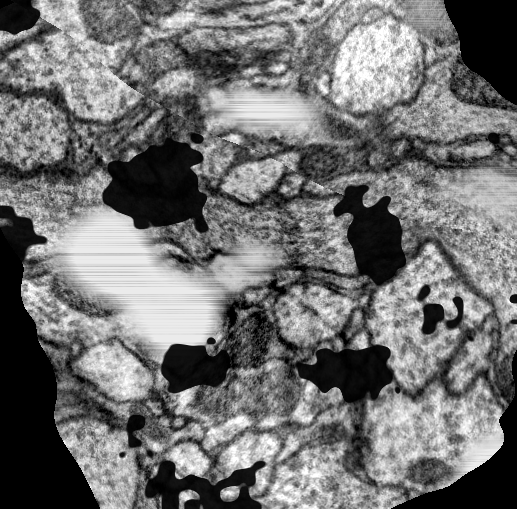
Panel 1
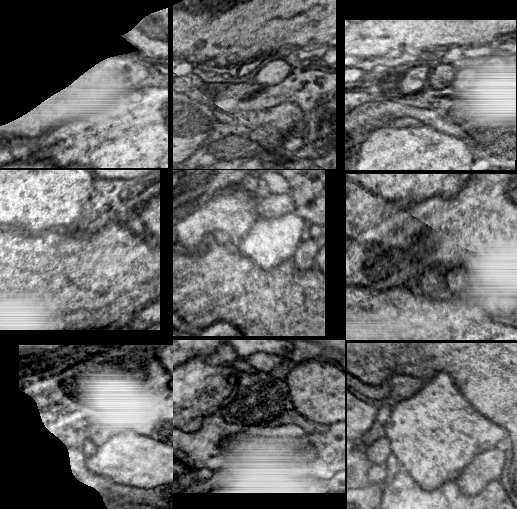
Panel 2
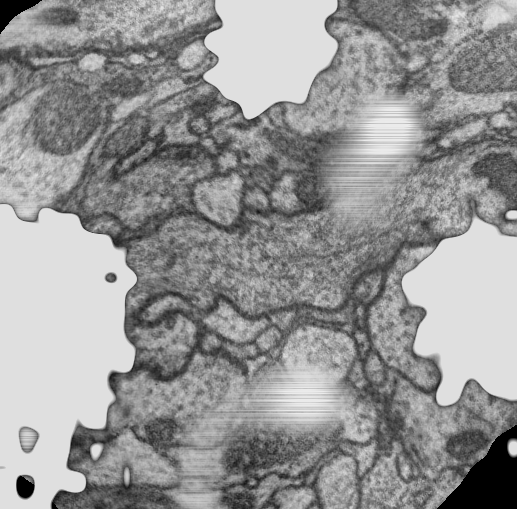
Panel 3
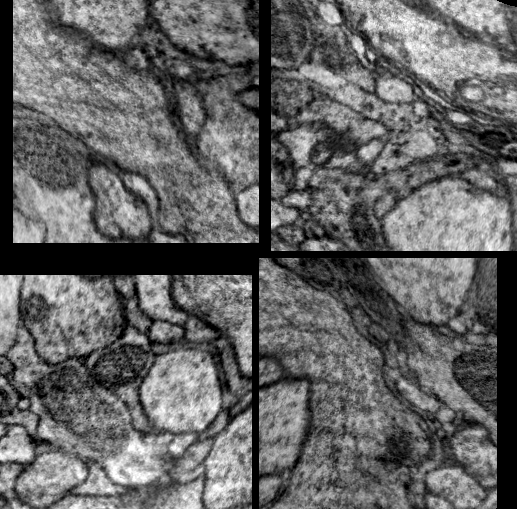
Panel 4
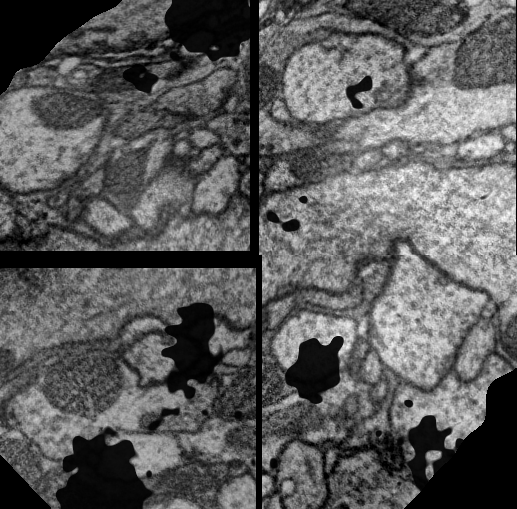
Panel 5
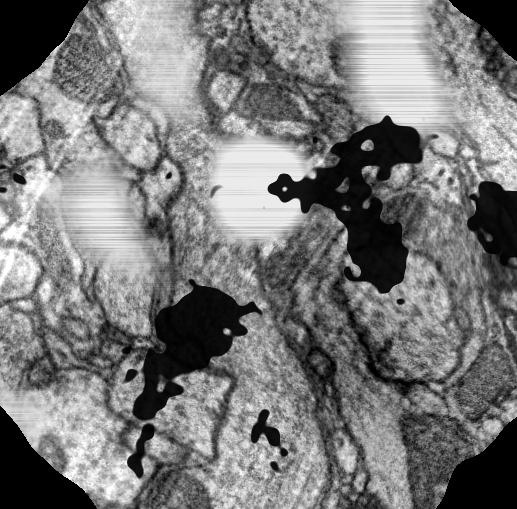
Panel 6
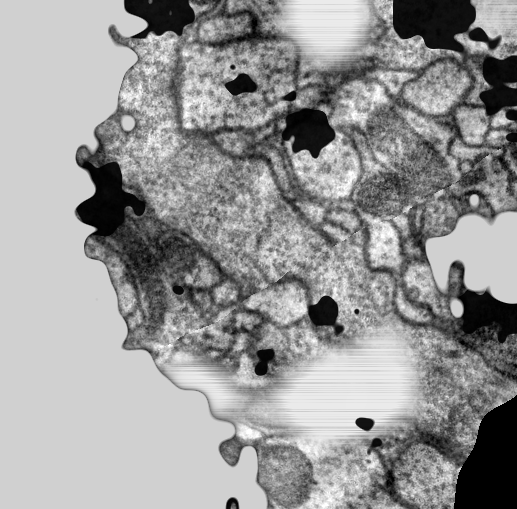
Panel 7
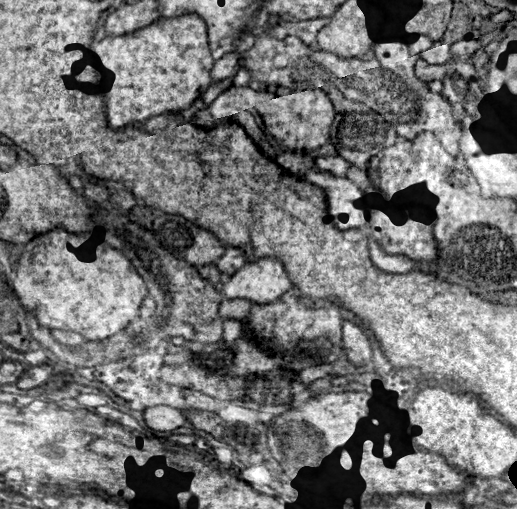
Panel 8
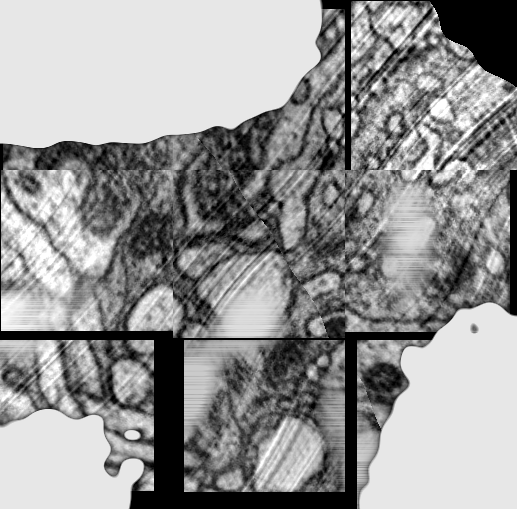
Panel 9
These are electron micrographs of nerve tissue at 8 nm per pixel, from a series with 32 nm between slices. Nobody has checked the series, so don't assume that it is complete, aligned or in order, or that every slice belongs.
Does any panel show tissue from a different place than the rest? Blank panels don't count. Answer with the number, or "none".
9

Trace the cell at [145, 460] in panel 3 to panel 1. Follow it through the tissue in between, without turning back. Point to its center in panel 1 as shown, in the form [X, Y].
[121, 376]

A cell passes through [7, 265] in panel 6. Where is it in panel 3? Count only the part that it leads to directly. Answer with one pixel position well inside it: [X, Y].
[337, 484]

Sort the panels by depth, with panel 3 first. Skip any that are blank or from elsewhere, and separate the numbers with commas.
3, 4, 7, 8, 1, 2, 5, 6

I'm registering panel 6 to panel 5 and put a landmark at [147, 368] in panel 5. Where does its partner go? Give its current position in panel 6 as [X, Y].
[115, 121]

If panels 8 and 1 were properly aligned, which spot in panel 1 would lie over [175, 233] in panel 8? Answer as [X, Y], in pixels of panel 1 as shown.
[319, 165]

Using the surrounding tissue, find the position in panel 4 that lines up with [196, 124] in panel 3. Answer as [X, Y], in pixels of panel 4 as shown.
[322, 151]

